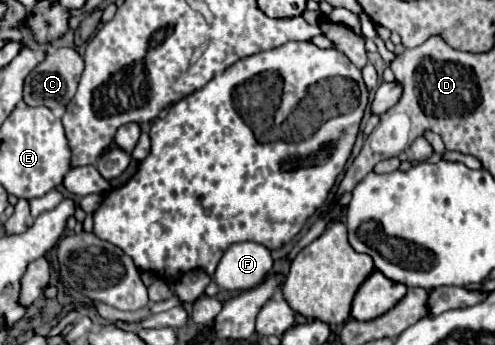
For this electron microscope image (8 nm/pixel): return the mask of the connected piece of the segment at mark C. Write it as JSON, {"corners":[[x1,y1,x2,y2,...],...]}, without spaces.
{"corners":[[72,48,48,50,46,60,42,64,38,64,24,82,24,102,28,106,46,106,50,110,66,106,72,100,72,96,76,94,82,70,84,70,84,60,76,50,72,50]]}

